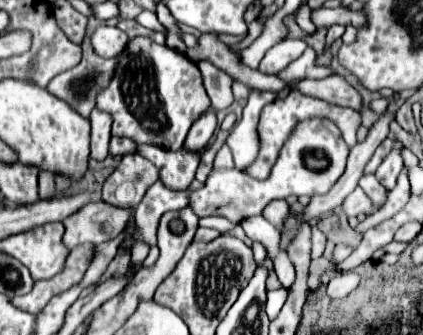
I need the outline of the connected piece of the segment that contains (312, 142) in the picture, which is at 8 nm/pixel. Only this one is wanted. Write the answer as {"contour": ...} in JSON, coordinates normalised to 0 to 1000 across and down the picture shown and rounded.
{"contour":[[[723,355],[695,385],[686,415],[671,427],[634,534],[610,540],[558,499],[501,504],[482,558],[468,570],[449,570],[449,618],[468,648],[525,642],[553,666],[567,666],[582,648],[615,642],[619,624],[648,594],[676,594],[681,582],[738,588],[752,576],[775,576],[790,558],[790,546],[809,528],[823,457],[827,445],[809,415],[804,385],[785,361]]]}

